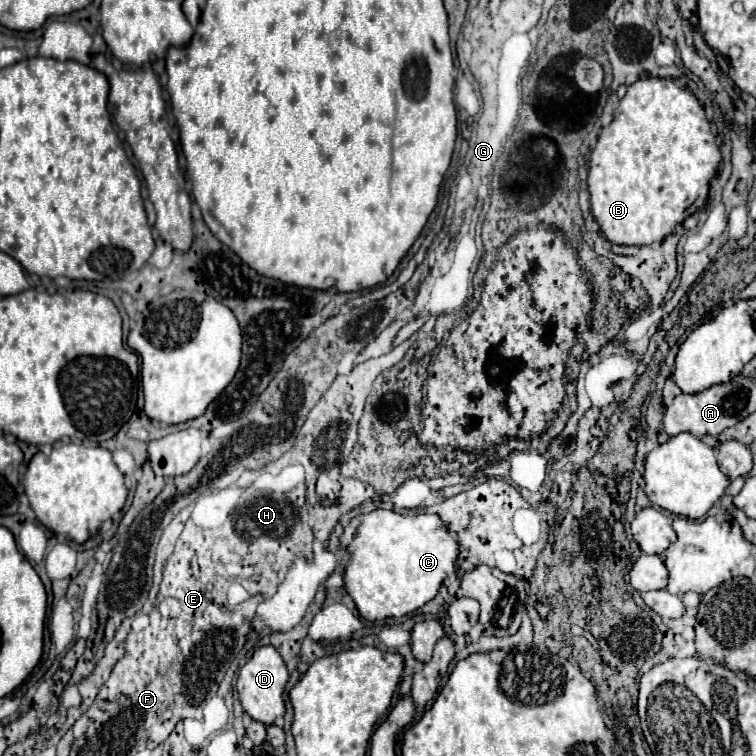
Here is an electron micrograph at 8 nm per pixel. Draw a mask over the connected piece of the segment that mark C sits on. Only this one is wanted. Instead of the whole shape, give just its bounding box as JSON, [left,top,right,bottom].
[340,510,460,621]

